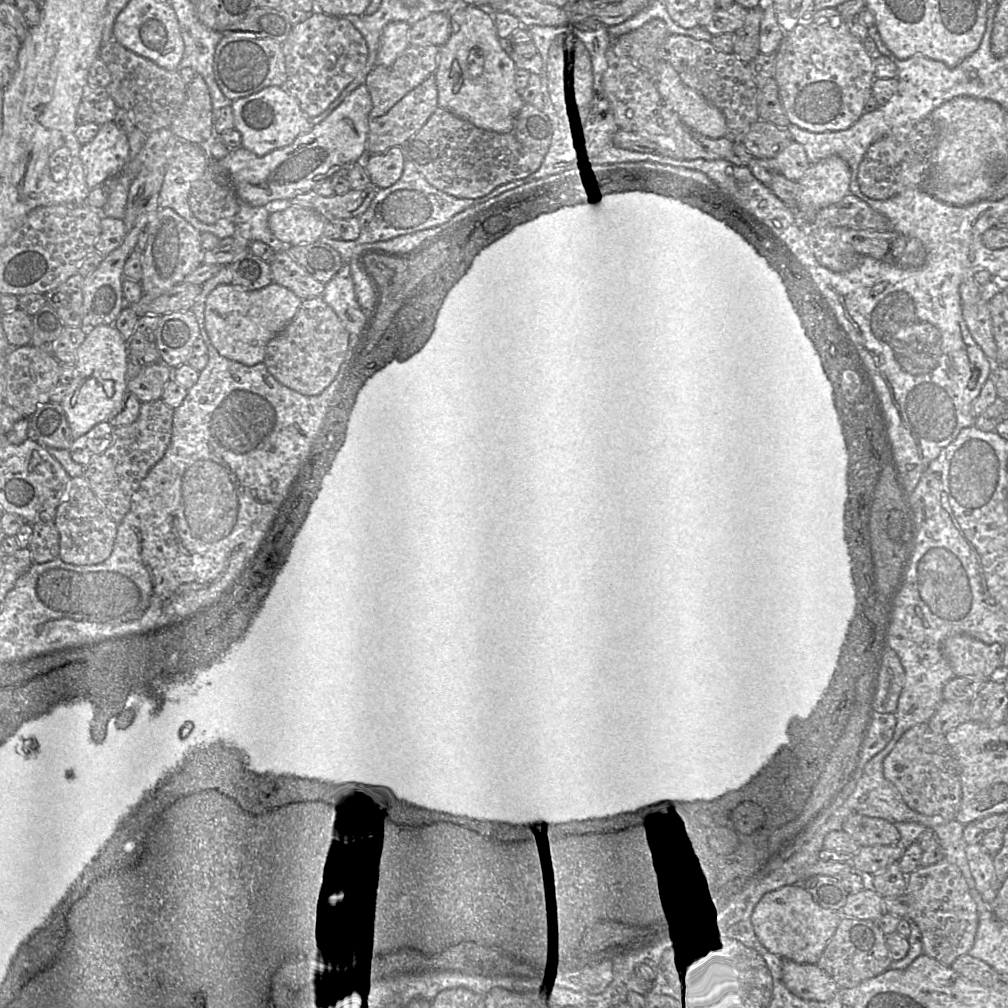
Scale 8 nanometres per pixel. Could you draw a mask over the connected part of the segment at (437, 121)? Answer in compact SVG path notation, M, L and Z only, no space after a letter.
M524 103L515 118L512 129L506 133L479 128L438 106L423 127L400 148L405 160L412 162L435 188L459 198L479 198L504 183L525 178L536 171L547 153L550 142L551 122L540 109L528 103Z

